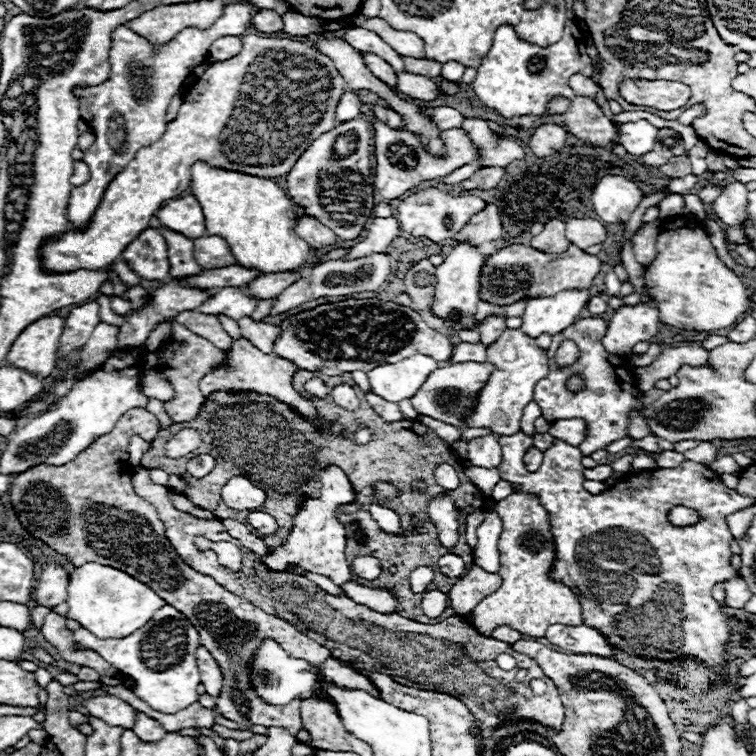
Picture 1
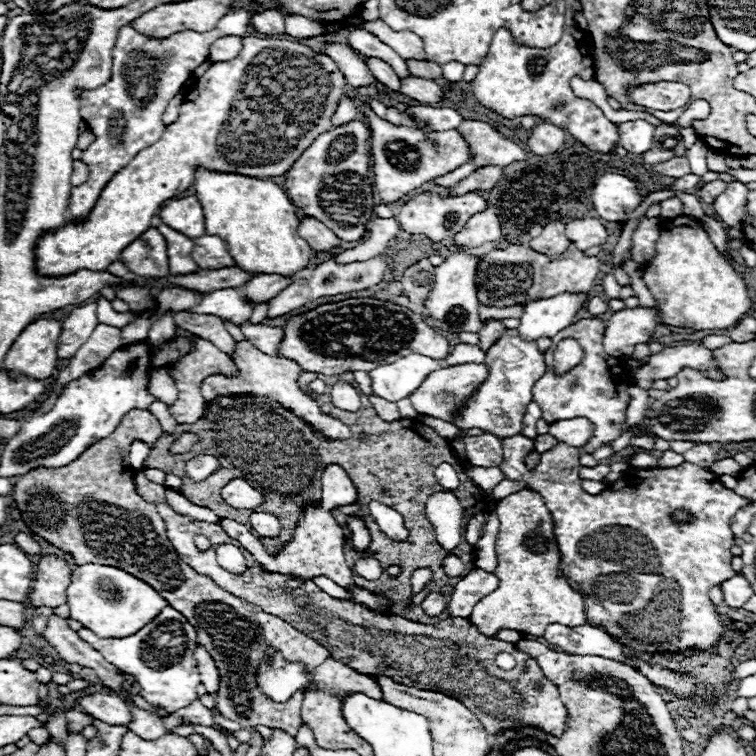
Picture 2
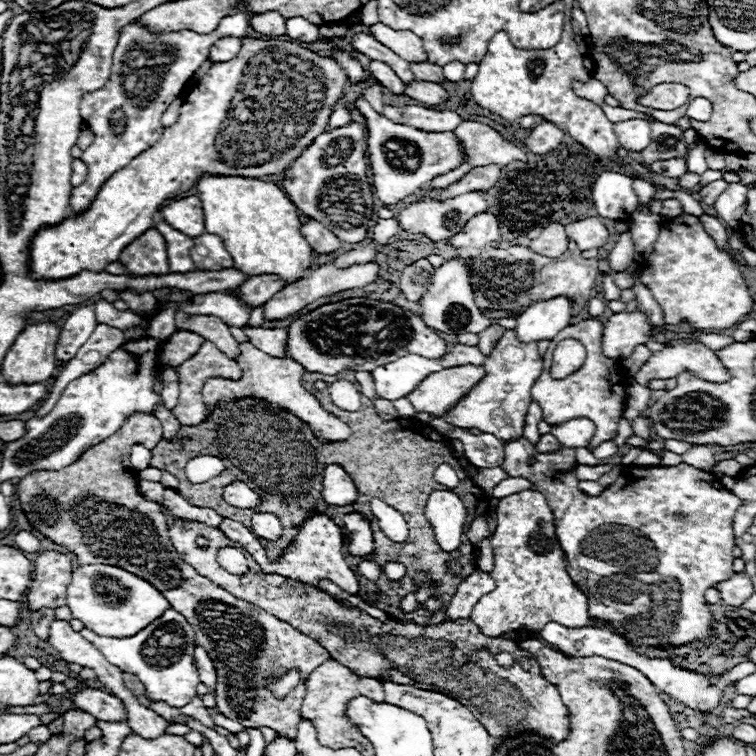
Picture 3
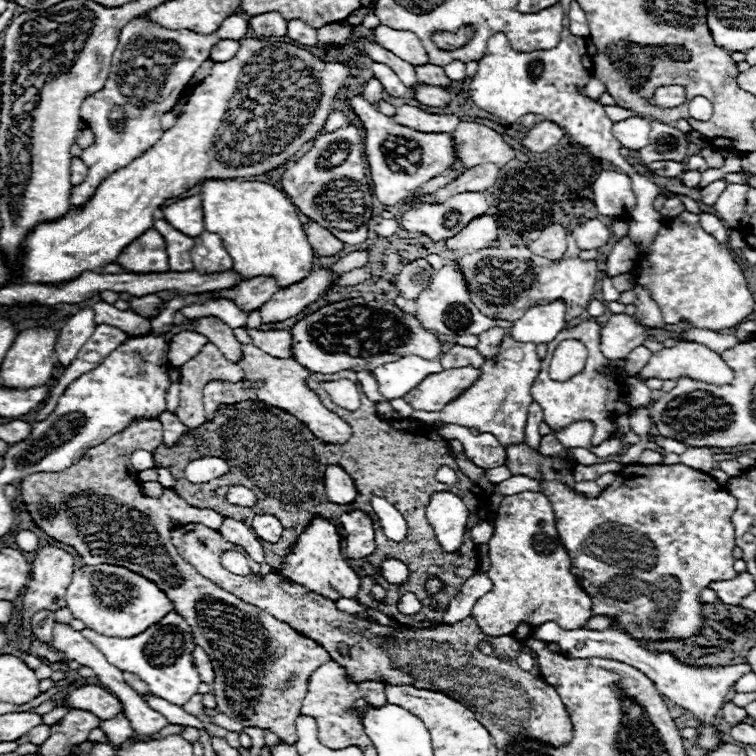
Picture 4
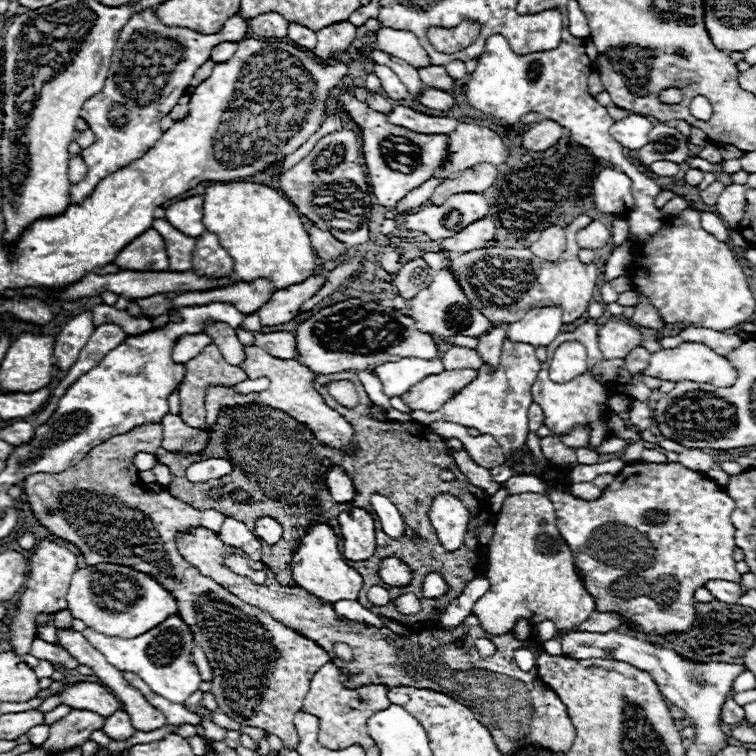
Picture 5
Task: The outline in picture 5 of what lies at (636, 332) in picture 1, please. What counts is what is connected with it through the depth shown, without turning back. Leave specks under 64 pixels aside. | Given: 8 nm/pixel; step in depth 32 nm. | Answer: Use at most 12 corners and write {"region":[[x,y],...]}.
{"region":[[624,316],[598,332],[606,360],[626,358],[642,332]]}

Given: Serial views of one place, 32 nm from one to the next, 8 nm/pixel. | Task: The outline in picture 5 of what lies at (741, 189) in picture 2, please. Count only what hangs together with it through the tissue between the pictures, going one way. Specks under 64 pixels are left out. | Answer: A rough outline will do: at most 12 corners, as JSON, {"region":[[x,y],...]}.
{"region":[[730,184],[718,196],[716,212],[738,228],[746,186]]}

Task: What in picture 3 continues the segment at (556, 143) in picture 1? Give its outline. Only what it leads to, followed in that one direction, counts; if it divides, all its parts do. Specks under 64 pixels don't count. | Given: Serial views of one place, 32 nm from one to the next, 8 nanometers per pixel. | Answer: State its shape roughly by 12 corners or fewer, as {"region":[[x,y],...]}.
{"region":[[550,122],[532,128],[524,144],[534,154],[560,146],[564,130]]}

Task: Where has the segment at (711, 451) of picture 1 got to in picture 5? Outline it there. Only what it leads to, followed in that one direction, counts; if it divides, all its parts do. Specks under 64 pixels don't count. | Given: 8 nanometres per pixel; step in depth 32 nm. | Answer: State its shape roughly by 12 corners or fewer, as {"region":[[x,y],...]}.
{"region":[[686,448],[680,464],[708,472],[714,466],[710,450]]}

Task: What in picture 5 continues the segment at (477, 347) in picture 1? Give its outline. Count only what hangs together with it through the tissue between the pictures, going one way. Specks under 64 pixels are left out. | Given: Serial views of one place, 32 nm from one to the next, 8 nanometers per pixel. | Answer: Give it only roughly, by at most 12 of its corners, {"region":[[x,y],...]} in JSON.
{"region":[[452,346],[442,364],[446,370],[480,368],[474,348]]}

